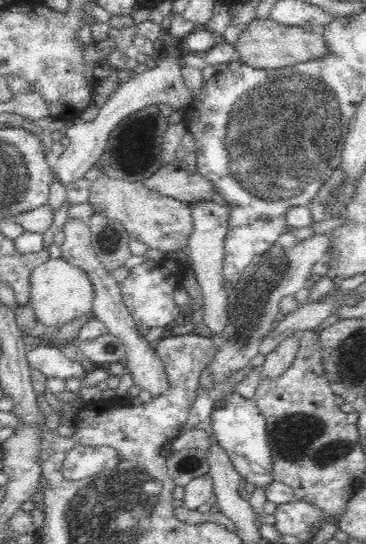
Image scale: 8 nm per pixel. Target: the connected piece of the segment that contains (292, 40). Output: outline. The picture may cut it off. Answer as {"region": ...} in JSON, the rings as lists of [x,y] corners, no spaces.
{"region":[[[254,19],[242,30],[235,44],[232,44],[242,63],[257,69],[281,69],[328,58],[332,51],[322,32],[304,26],[286,26],[267,19]]]}

